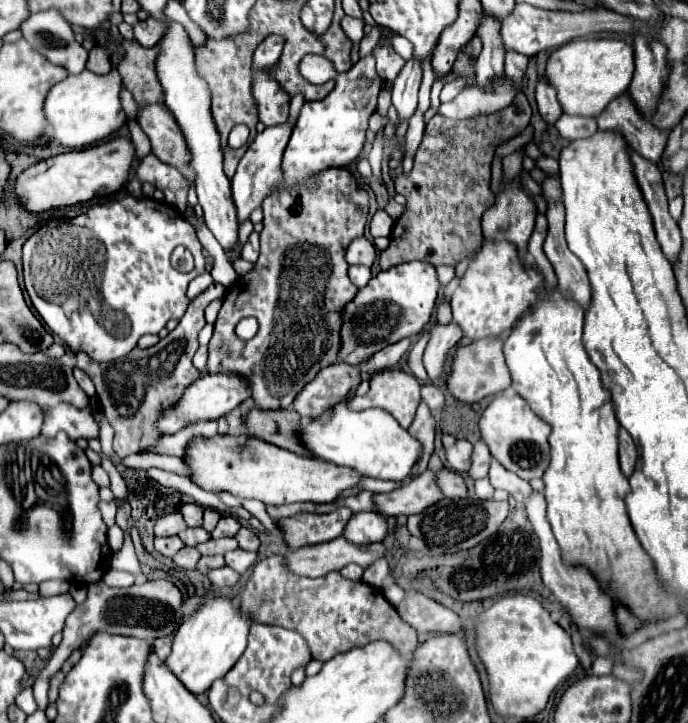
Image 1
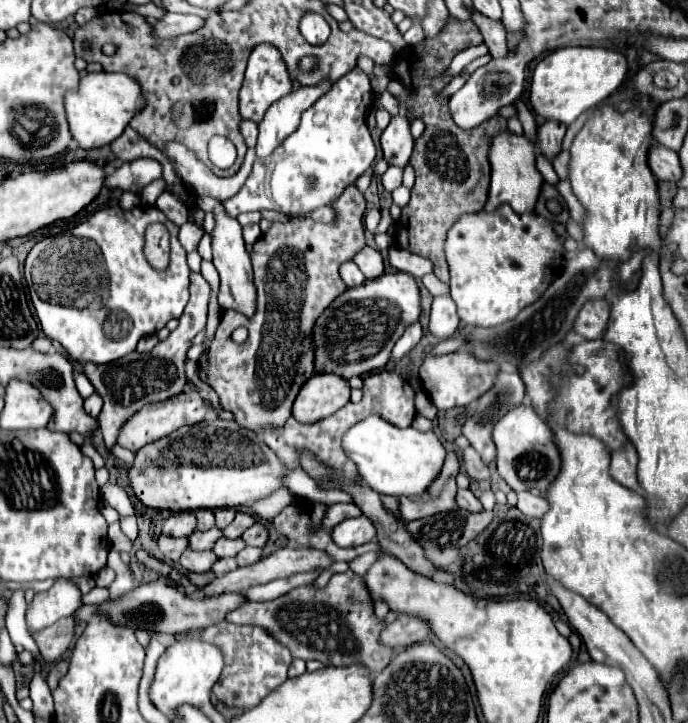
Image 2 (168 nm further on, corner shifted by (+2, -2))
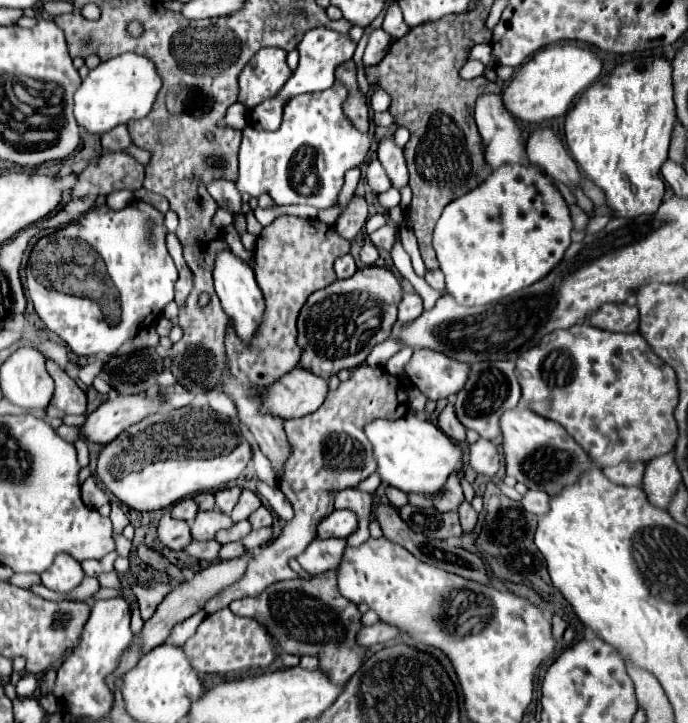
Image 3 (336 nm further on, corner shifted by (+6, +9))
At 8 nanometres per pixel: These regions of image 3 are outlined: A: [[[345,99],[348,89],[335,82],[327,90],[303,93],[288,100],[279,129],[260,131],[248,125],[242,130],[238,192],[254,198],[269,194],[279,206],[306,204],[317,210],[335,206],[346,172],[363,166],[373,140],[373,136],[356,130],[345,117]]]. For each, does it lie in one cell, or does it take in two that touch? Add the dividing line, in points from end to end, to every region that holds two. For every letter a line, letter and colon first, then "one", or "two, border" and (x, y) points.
A: one

